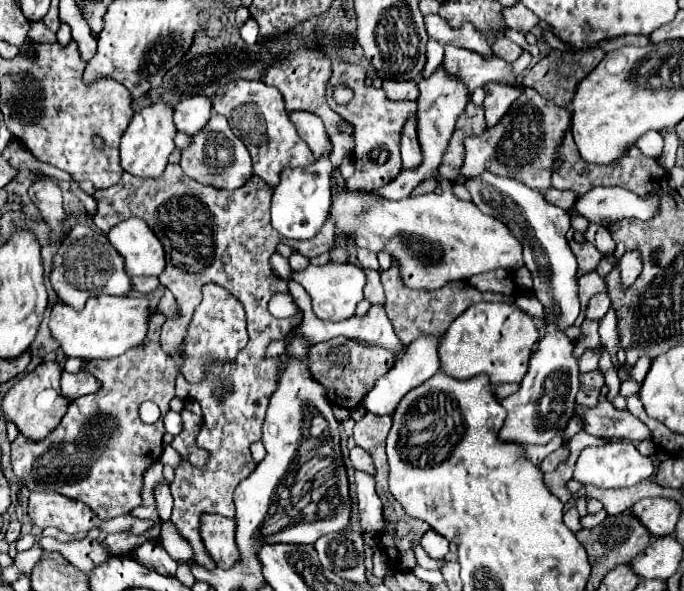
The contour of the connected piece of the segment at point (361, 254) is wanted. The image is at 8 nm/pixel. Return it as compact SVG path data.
M358 249L358 251L356 251L356 257L358 257L358 261L360 261L362 267L374 267L374 269L380 267L376 255L370 253L370 251L366 251L366 249Z

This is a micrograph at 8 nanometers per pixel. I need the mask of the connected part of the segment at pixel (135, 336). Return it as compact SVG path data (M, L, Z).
M94 295L92 299L88 299L82 311L74 311L64 303L56 303L50 315L50 331L68 357L84 357L90 361L98 361L118 357L128 349L138 347L148 335L148 319L150 301L144 295Z

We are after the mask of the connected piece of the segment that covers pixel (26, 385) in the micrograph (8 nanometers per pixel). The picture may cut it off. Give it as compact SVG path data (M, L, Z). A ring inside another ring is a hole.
M42 361L34 371L26 373L4 397L2 407L6 413L6 419L10 419L20 433L24 433L30 439L42 439L52 431L60 419L64 417L70 399L64 399L60 391L60 375L62 369L56 361Z

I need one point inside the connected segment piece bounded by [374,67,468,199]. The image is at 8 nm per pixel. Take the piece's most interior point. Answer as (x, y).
(442, 98)

